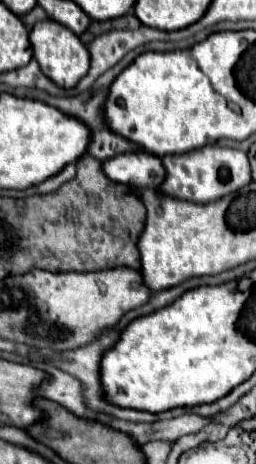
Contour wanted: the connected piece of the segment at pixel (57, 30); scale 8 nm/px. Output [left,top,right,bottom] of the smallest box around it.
[29,20,89,88]

